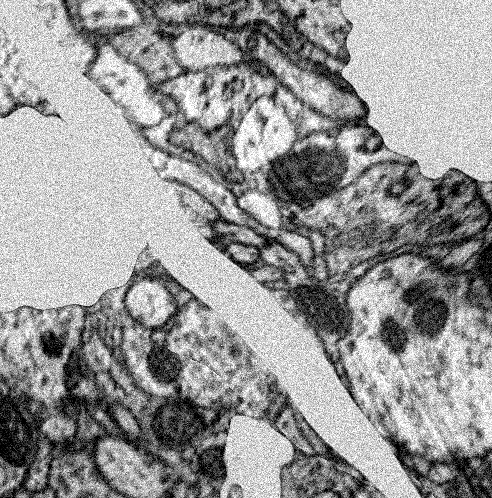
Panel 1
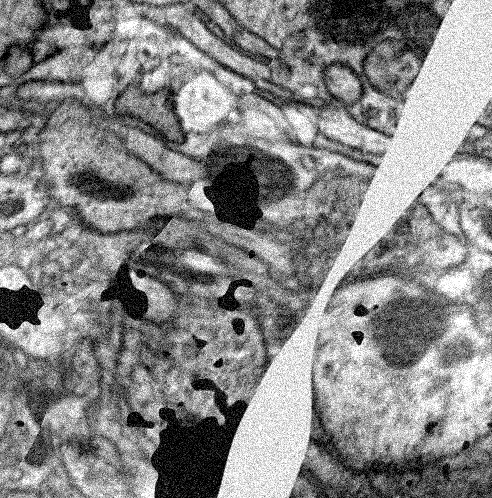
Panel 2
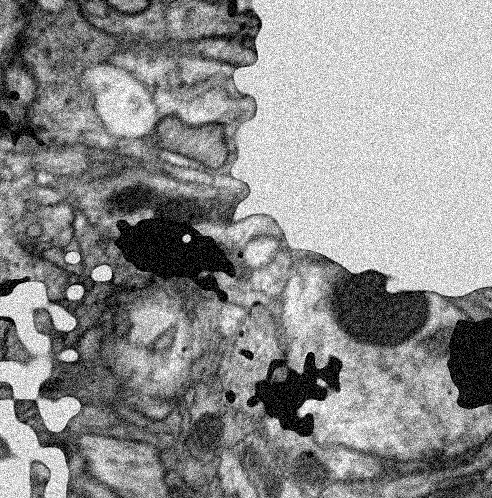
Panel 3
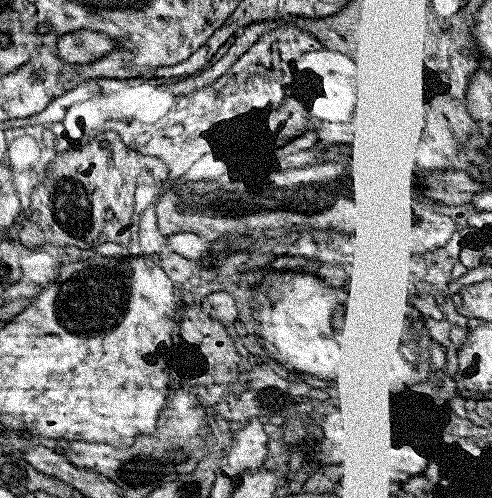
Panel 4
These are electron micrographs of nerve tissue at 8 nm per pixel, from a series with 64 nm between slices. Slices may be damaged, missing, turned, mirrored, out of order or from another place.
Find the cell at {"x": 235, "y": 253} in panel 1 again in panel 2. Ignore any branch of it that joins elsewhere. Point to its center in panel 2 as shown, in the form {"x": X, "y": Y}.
{"x": 201, "y": 263}

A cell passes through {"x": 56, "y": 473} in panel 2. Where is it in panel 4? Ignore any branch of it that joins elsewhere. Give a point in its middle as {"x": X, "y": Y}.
{"x": 419, "y": 487}

